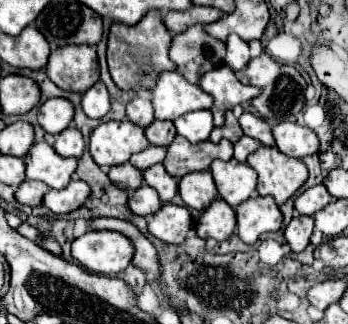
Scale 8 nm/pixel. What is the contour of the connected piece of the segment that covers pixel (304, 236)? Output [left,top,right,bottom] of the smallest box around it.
[284,215,314,253]

